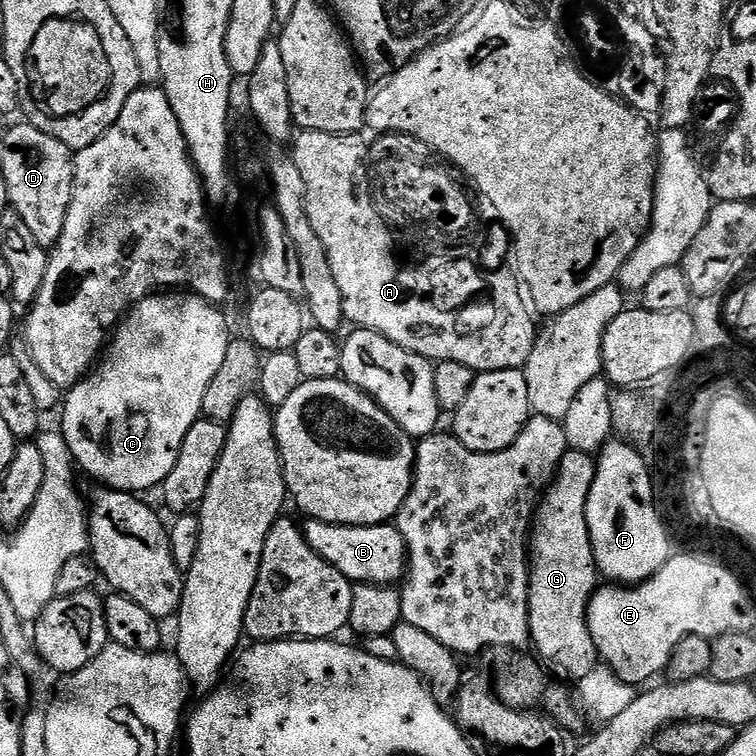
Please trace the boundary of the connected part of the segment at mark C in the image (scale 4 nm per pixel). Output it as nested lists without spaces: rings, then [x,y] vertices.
[[[153,294],[132,305],[124,319],[116,325],[114,335],[107,345],[106,355],[95,365],[91,374],[85,376],[83,380],[79,380],[67,393],[68,401],[64,404],[64,424],[68,427],[66,439],[68,448],[72,451],[73,461],[83,471],[85,468],[94,479],[101,480],[104,486],[117,492],[144,494],[147,488],[152,488],[155,484],[156,487],[163,485],[165,478],[172,473],[178,462],[180,447],[190,426],[194,426],[196,421],[201,419],[206,390],[210,386],[210,382],[214,382],[214,374],[218,374],[218,369],[222,366],[222,358],[226,358],[230,333],[228,333],[228,324],[224,321],[224,316],[220,311],[221,309],[217,305],[210,303],[209,300],[204,300],[199,294]]]

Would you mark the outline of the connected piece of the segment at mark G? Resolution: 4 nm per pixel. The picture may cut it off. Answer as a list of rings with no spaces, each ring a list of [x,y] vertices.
[[[565,456],[556,479],[549,484],[536,509],[530,533],[528,613],[531,643],[540,651],[543,667],[560,682],[579,682],[601,663],[588,625],[588,604],[598,587],[598,569],[586,522],[586,502],[595,473],[595,459]]]

